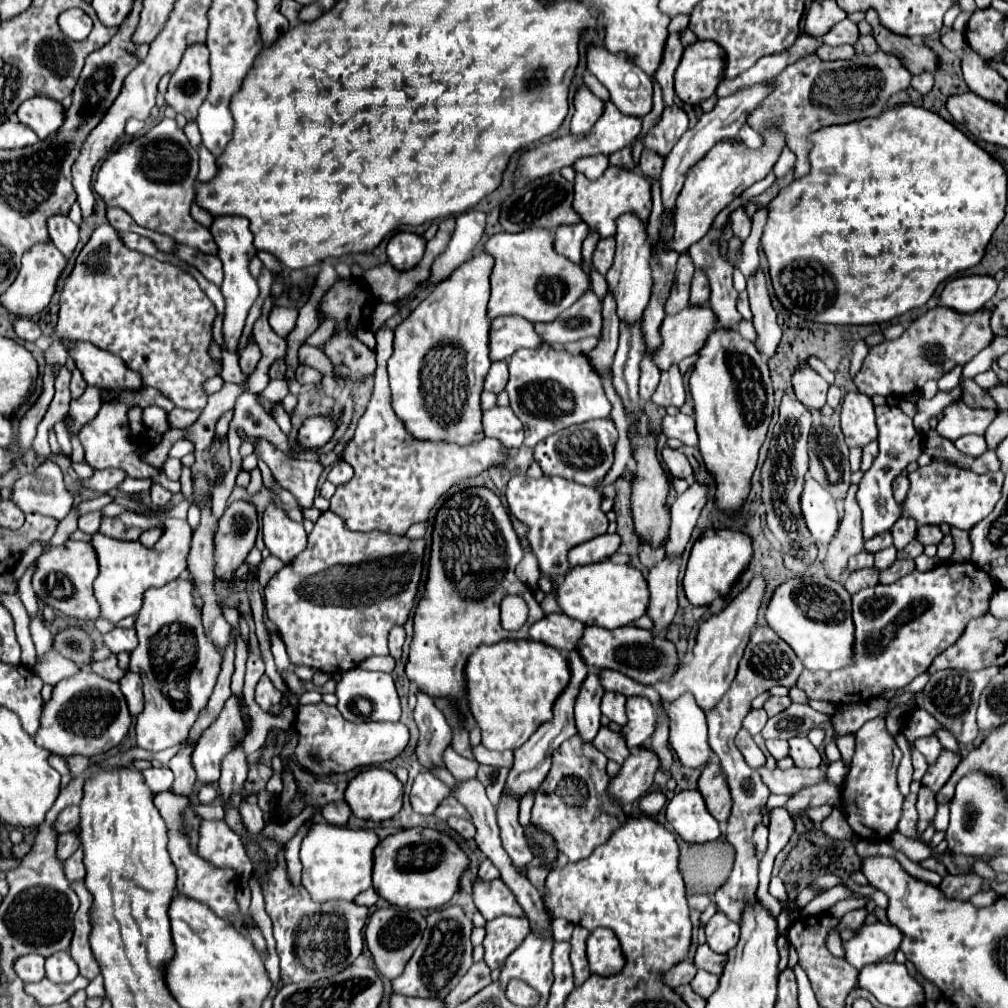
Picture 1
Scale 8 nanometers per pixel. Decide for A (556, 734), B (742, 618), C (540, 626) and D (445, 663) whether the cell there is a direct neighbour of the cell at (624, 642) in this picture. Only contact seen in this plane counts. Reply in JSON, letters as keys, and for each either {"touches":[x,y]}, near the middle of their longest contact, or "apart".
{"A":{"touches":[582,659]},"B":{"touches":[668,676]},"C":{"touches":[579,637]},"D":"apart"}

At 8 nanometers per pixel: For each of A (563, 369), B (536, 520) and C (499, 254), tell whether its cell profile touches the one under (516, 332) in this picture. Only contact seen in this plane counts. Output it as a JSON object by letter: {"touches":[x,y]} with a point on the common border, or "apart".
{"A":{"touches":[522,349]},"B":"apart","C":{"touches":[514,314]}}

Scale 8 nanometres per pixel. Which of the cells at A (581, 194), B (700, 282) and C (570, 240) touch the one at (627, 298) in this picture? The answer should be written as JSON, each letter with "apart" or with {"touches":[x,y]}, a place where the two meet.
{"A":{"touches":[626,214]},"B":"apart","C":"apart"}

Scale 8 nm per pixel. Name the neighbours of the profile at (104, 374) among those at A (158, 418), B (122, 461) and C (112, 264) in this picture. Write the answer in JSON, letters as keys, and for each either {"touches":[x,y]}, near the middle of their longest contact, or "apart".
{"A":"apart","B":{"touches":[129,389]},"C":{"touches":[113,354]}}

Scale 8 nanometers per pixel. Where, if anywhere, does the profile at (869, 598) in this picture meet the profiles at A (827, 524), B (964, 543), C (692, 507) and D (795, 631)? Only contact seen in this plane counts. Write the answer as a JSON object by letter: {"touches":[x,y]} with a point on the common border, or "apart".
{"A":"apart","B":{"touches":[958,562]},"C":"apart","D":{"touches":[852,646]}}

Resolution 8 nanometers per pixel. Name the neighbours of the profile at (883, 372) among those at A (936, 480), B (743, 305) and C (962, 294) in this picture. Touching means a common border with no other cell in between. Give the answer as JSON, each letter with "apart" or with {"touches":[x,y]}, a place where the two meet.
{"A":"apart","B":"apart","C":{"touches":[960,312]}}

